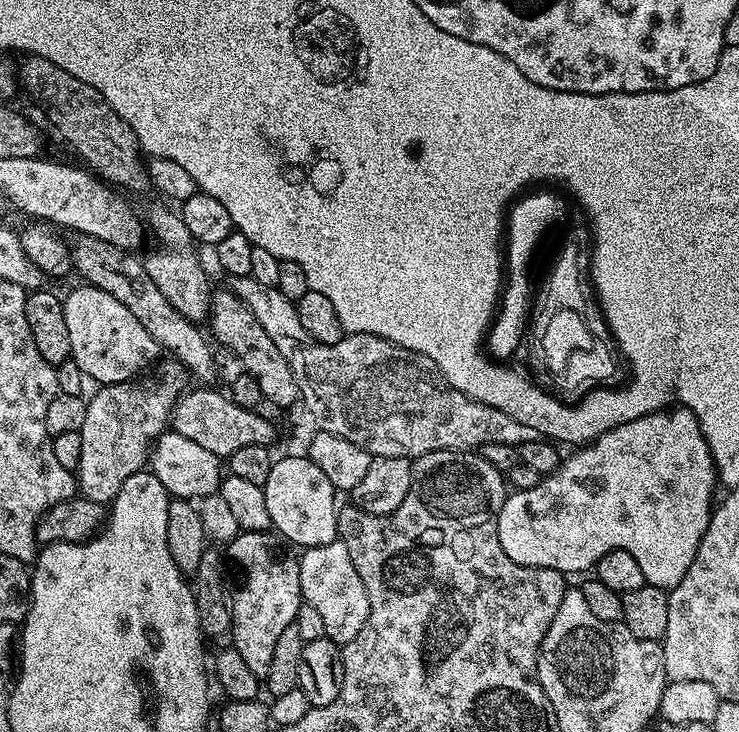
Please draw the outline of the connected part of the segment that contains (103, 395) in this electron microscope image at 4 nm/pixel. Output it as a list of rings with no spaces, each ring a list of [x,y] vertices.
[[[164,358],[151,371],[139,378],[117,380],[97,387],[100,389],[90,396],[86,410],[86,422],[82,422],[79,430],[82,450],[78,466],[74,469],[78,492],[83,499],[98,502],[102,506],[111,505],[112,499],[122,488],[122,482],[126,482],[130,474],[141,471],[149,463],[150,449],[163,432],[169,431],[172,411],[186,391],[184,383],[189,383],[189,380],[188,373],[177,360]]]

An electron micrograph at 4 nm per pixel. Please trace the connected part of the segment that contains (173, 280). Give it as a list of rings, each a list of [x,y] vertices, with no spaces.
[[[156,208],[149,214],[148,220],[146,216],[146,224],[151,235],[153,232],[168,247],[156,248],[148,257],[143,257],[142,263],[146,274],[150,274],[150,282],[154,282],[158,290],[162,290],[166,302],[170,302],[170,306],[174,306],[174,310],[178,310],[182,318],[193,322],[207,321],[208,313],[212,311],[213,289],[208,288],[208,276],[196,257],[197,249],[193,247],[194,241],[190,230],[186,230],[186,222],[180,219],[175,211]]]

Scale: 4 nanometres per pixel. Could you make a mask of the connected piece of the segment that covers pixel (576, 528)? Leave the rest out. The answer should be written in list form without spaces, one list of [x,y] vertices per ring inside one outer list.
[[[669,406],[661,411],[646,414],[642,418],[636,418],[634,422],[614,426],[602,433],[591,444],[577,447],[569,452],[572,453],[569,456],[567,453],[561,459],[559,468],[547,473],[538,486],[521,492],[513,491],[505,499],[502,510],[496,518],[498,538],[502,542],[502,550],[506,550],[506,554],[510,554],[510,558],[514,558],[514,562],[519,564],[534,566],[535,568],[553,568],[565,574],[584,572],[587,568],[588,571],[595,569],[596,563],[602,558],[602,554],[606,554],[610,550],[626,550],[626,554],[630,554],[637,560],[647,583],[665,590],[671,590],[678,582],[682,582],[686,570],[690,570],[690,562],[694,562],[694,554],[706,534],[708,523],[712,520],[714,511],[712,491],[718,488],[716,464],[712,461],[712,455],[708,449],[708,444],[704,441],[704,435],[701,433],[700,423],[696,415],[689,408]]]

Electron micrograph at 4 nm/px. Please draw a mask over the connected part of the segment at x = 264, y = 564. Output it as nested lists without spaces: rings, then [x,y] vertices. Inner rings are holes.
[[[241,531],[239,536],[227,541],[227,555],[232,555],[244,567],[244,585],[230,600],[232,626],[230,644],[242,654],[246,666],[258,677],[267,677],[270,658],[274,658],[274,645],[286,626],[296,622],[302,603],[300,594],[300,561],[294,555],[287,556],[276,545],[277,537],[271,531]]]

